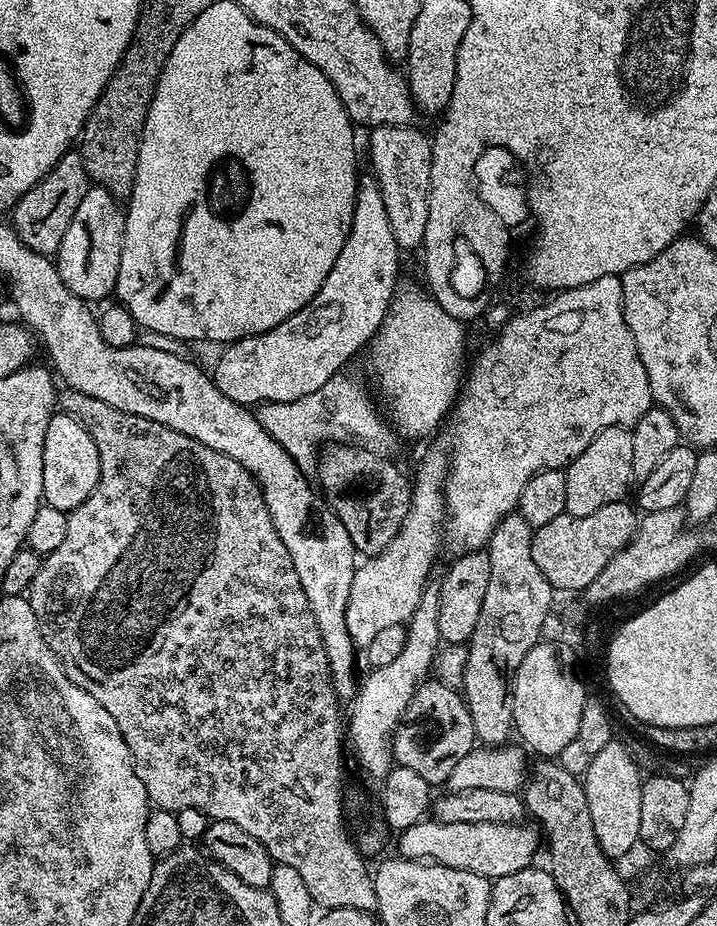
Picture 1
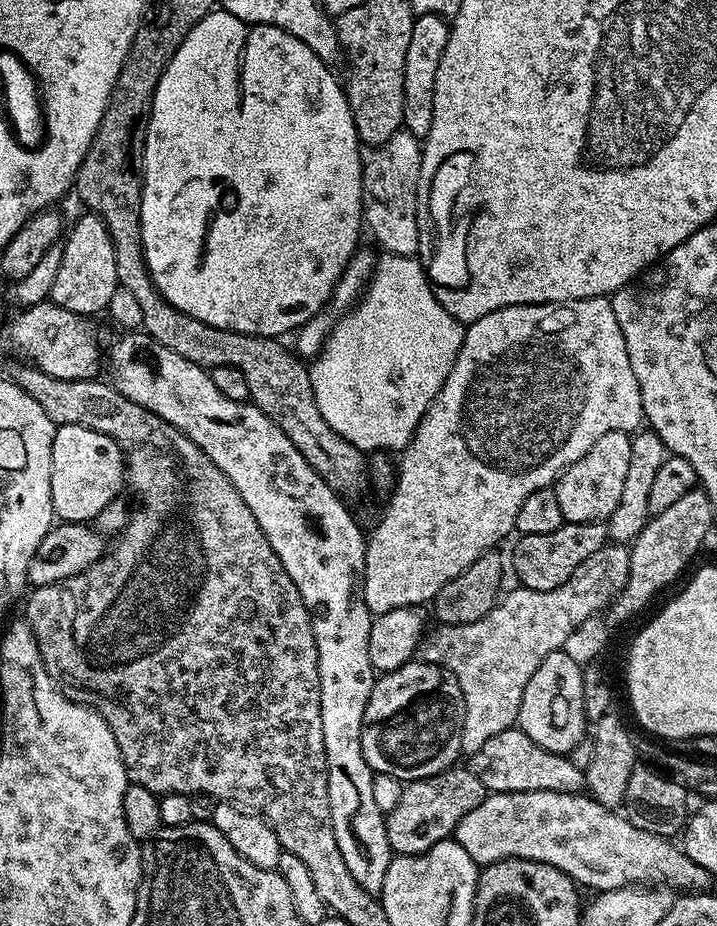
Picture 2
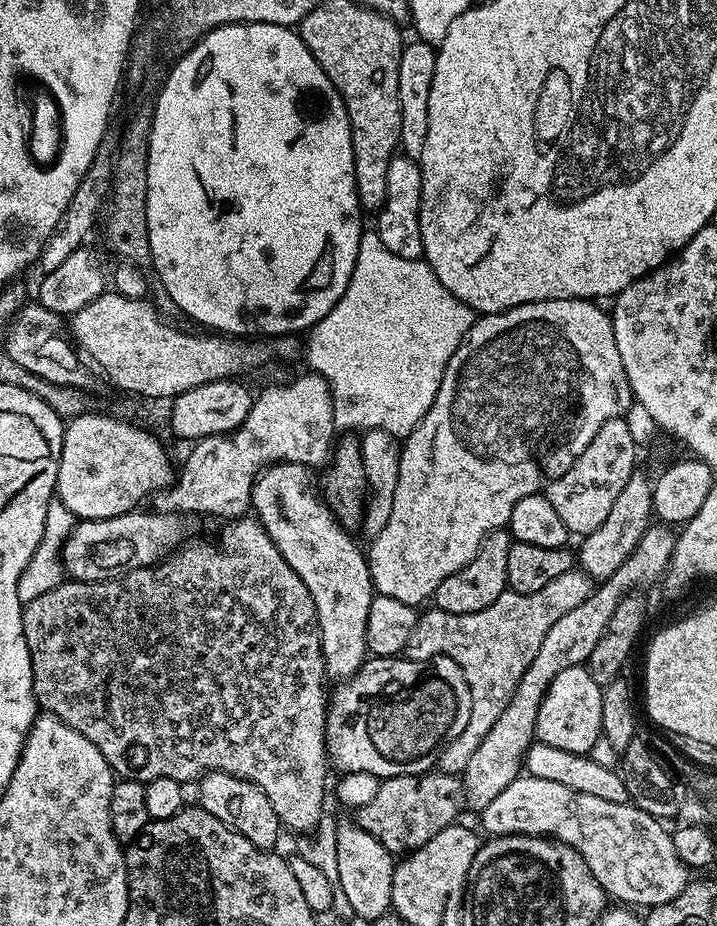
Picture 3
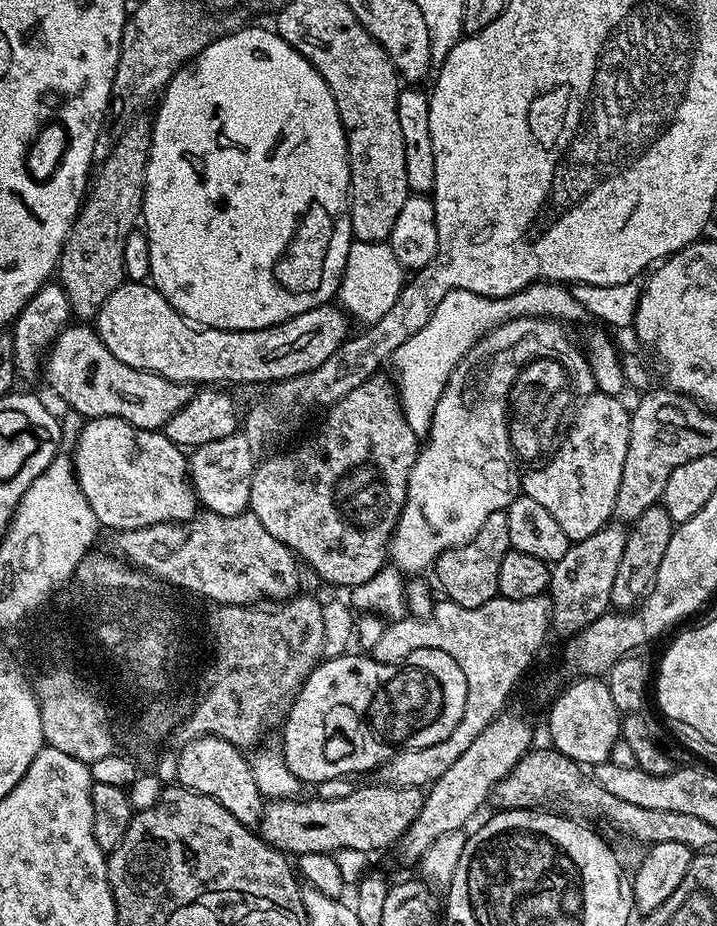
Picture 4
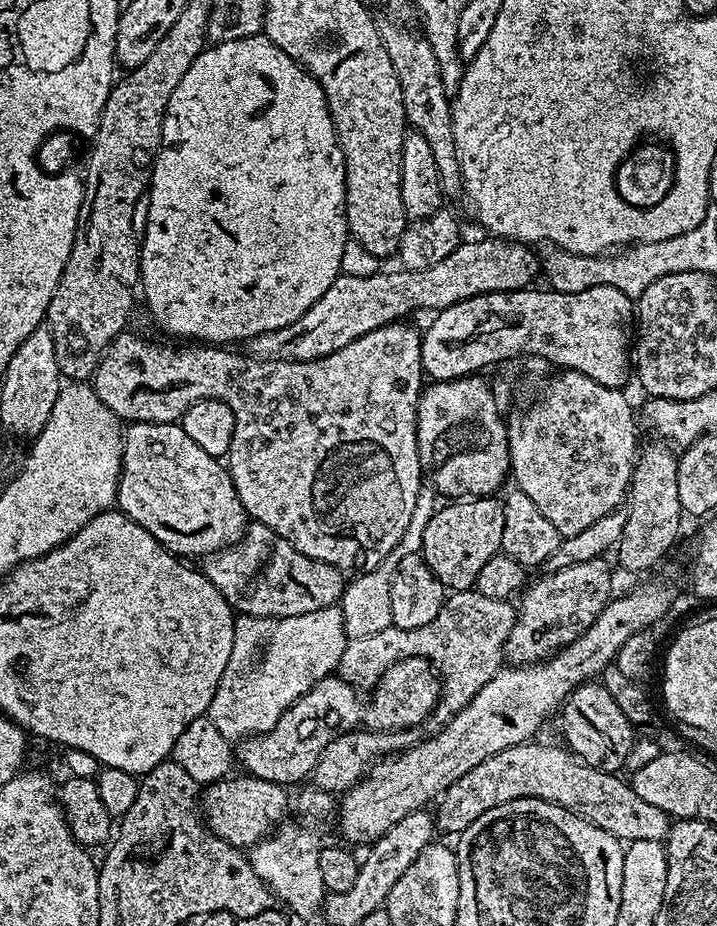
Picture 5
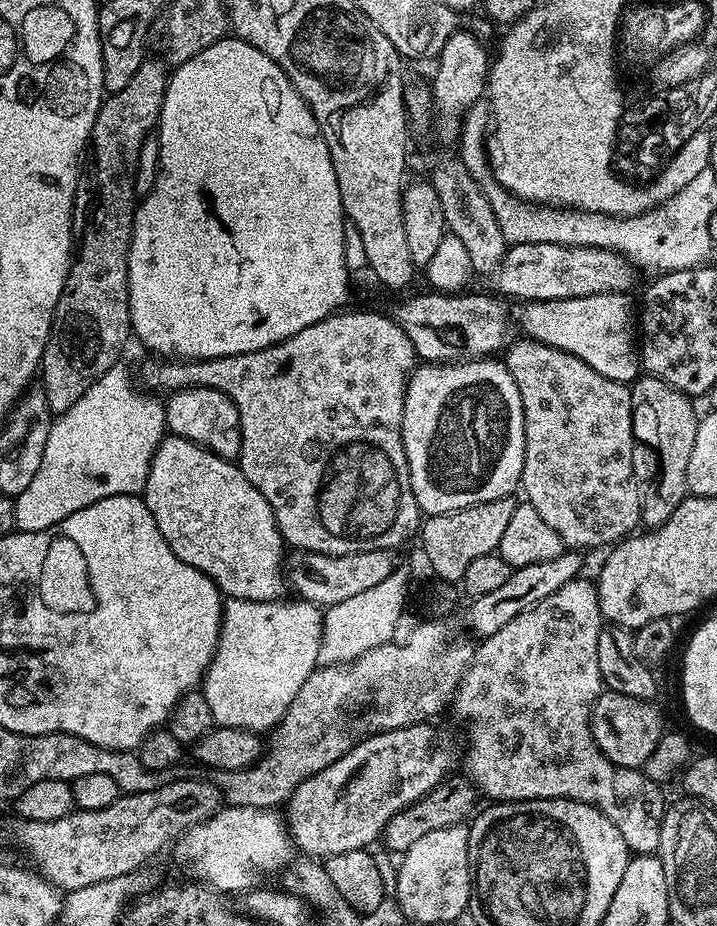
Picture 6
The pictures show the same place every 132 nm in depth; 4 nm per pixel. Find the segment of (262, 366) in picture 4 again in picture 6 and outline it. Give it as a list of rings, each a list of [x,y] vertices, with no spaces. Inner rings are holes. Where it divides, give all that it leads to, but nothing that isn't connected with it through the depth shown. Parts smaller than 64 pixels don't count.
[[[550,242],[511,245],[494,273],[495,291],[504,298],[513,296],[516,302],[586,298],[603,292],[627,293],[636,276],[637,269],[628,263],[628,257],[610,248],[571,248]]]

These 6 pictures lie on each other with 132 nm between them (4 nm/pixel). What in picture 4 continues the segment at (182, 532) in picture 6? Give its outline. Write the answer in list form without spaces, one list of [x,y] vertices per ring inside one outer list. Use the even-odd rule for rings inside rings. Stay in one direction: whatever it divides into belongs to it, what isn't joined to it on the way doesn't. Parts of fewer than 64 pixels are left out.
[[[97,416],[81,427],[76,442],[77,480],[83,486],[83,493],[86,494],[101,529],[112,528],[113,533],[118,533],[155,524],[181,524],[183,520],[190,520],[197,515],[198,501],[189,479],[189,457],[179,444],[170,442],[170,438],[163,431],[136,428],[122,418]]]

